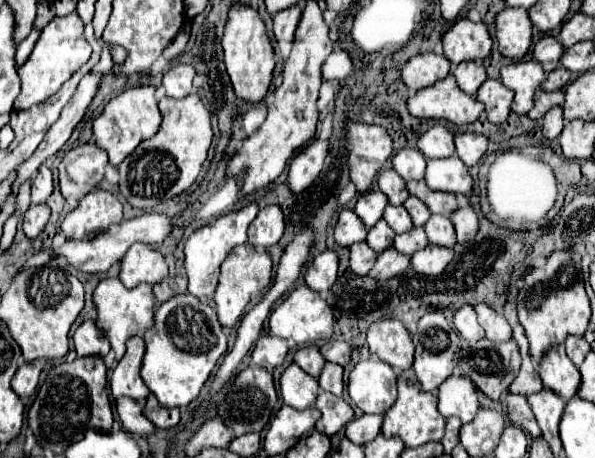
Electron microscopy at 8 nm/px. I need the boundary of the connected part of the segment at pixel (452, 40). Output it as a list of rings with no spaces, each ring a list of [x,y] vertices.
[[[464,17],[442,35],[442,45],[444,57],[452,65],[458,65],[462,61],[486,59],[492,49],[492,39],[484,23],[474,23]]]

